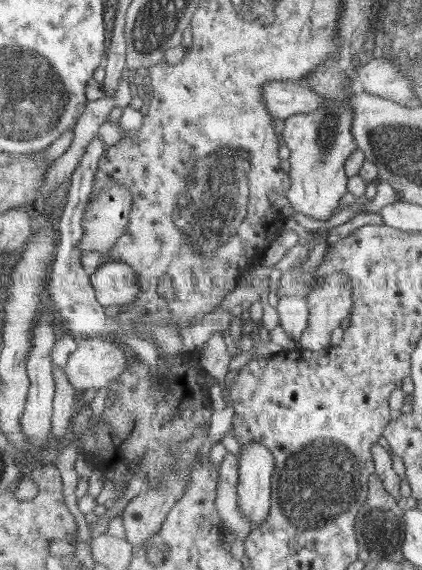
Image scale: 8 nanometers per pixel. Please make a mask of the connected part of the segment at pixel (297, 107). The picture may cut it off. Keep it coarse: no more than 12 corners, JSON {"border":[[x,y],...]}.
{"border":[[267,82],[263,94],[275,118],[326,107],[304,83]]}

